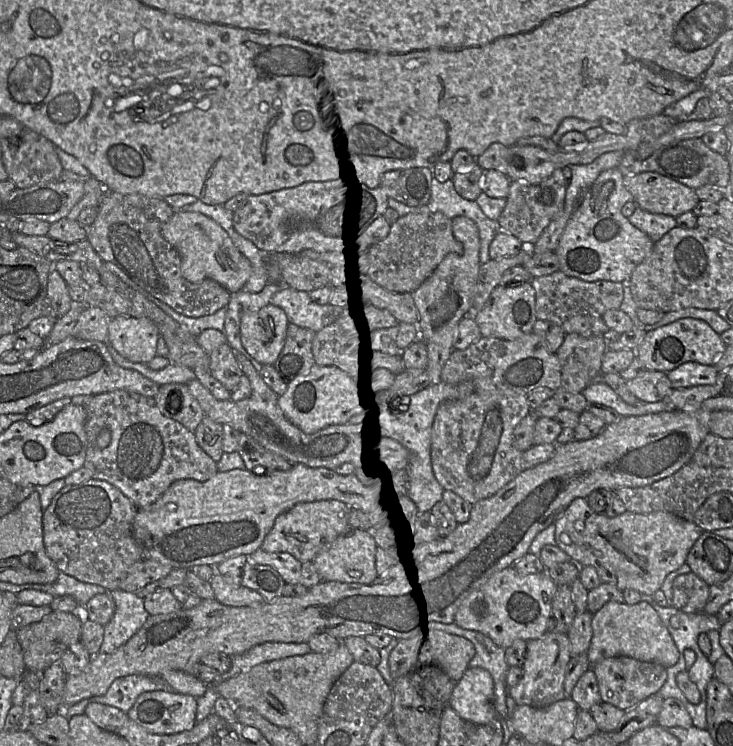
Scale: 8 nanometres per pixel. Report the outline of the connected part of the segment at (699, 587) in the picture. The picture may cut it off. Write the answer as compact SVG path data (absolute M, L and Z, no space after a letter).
M692 571L679 575L673 583L673 605L687 614L704 611L709 599L709 585Z

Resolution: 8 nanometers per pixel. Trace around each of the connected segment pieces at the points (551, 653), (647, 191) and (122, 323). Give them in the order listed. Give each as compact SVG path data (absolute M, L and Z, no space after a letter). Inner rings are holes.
M549 629L541 637L528 640L526 658L522 666L523 678L509 690L516 705L543 708L565 699L565 673L570 658L571 643L567 634Z
M656 172L624 176L623 185L633 196L638 208L653 214L664 214L676 218L692 211L700 201L694 189Z
M117 316L108 326L108 341L127 360L147 364L156 356L158 326L148 317Z

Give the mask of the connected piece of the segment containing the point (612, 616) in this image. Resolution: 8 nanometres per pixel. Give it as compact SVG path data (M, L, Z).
M644 600L628 605L625 602L607 602L592 615L592 638L587 651L591 668L597 662L611 657L626 656L643 662L671 667L679 660L679 651L656 610Z

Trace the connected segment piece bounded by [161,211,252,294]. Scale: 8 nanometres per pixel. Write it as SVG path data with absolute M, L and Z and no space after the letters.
M175 211L162 226L161 234L181 257L181 274L189 282L211 279L229 293L242 290L252 273L250 261L235 247L226 231L200 212Z

